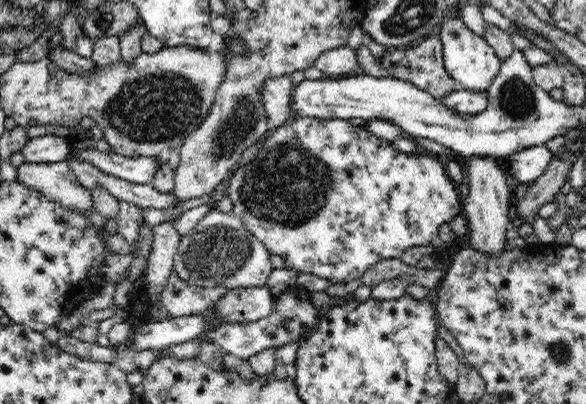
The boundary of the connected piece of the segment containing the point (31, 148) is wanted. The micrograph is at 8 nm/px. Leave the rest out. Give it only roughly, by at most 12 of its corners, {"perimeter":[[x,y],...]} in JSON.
{"perimeter":[[47,135],[29,139],[24,163],[66,161],[71,146]]}

